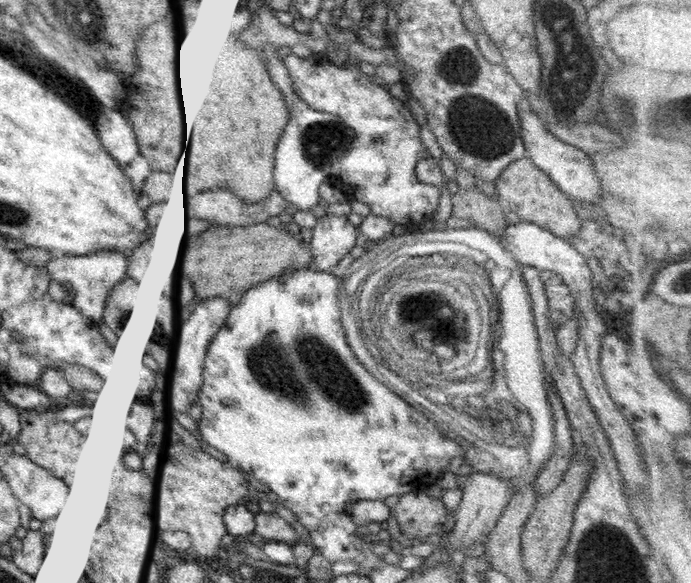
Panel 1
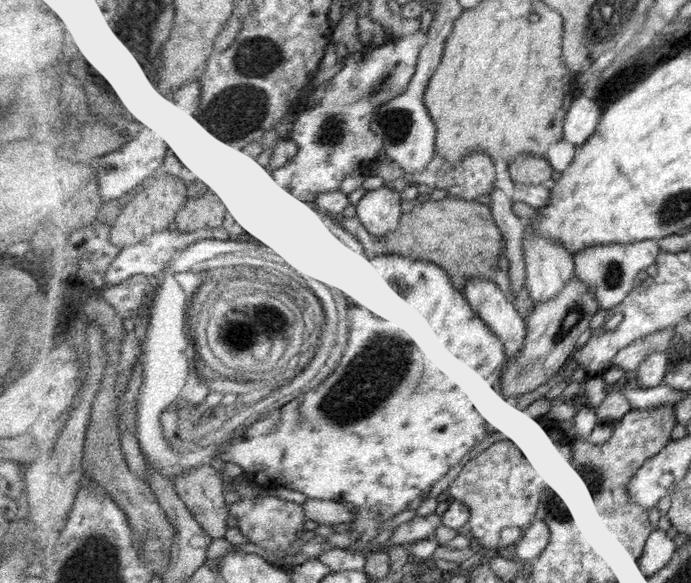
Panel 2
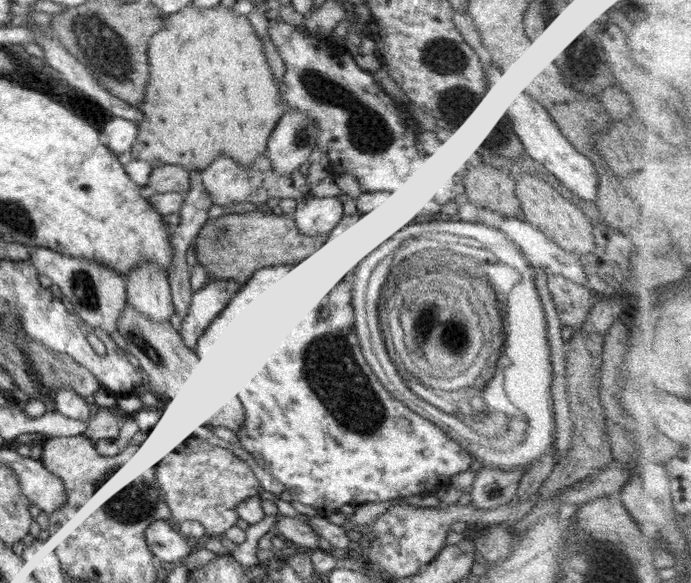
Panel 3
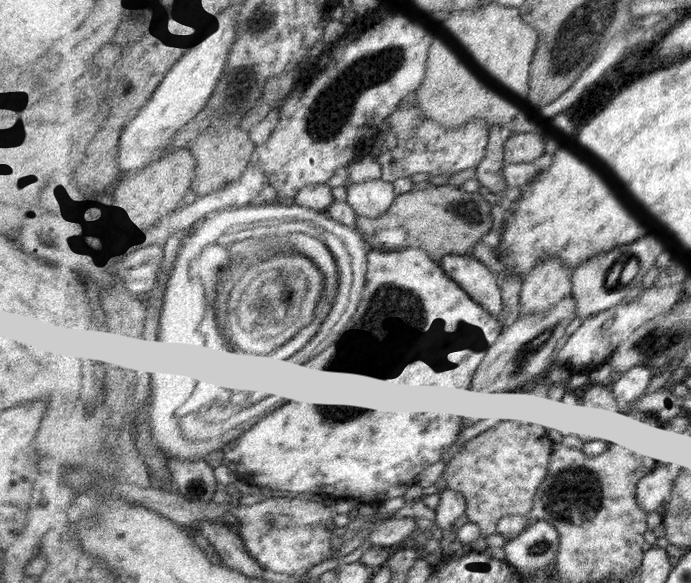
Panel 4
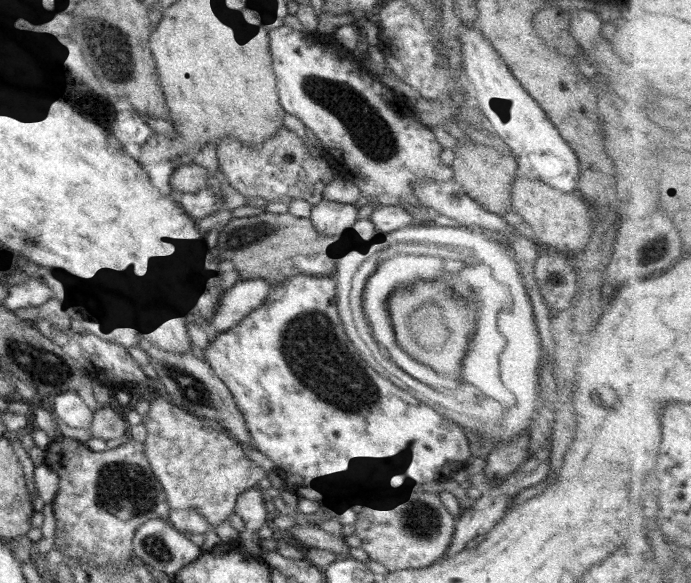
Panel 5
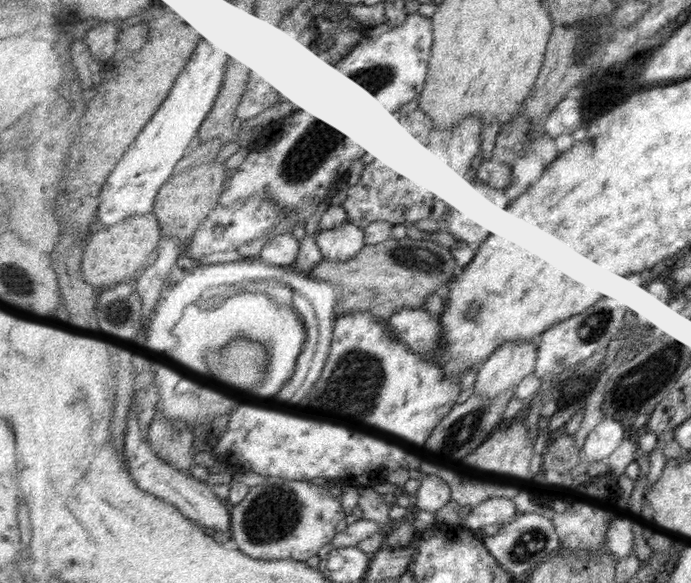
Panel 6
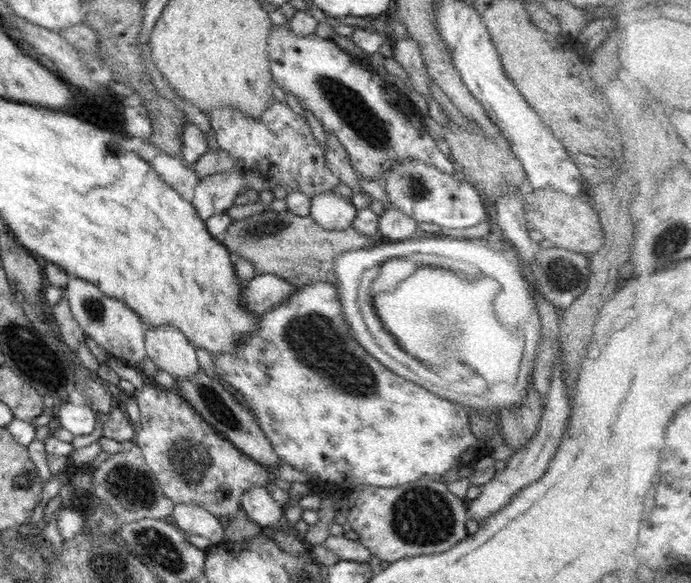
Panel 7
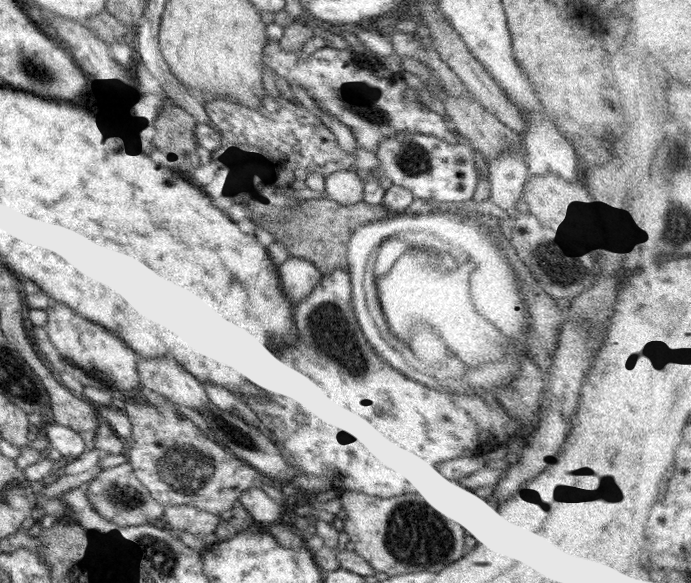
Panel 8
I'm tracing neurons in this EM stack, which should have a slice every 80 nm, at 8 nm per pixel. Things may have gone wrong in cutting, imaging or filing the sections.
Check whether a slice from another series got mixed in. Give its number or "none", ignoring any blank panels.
none

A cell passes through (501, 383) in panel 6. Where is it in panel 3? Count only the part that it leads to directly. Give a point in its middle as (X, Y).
(149, 288)

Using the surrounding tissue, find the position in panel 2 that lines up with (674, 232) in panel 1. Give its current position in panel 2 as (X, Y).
(24, 236)

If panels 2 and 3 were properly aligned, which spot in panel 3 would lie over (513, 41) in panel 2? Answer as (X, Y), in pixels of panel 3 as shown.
(193, 59)

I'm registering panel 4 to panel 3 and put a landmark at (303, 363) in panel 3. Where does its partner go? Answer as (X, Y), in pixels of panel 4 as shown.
(422, 312)

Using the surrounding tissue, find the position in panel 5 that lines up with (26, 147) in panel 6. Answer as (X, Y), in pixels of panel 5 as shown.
(650, 117)

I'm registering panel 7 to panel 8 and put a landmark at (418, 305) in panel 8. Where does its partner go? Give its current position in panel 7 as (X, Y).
(437, 322)

